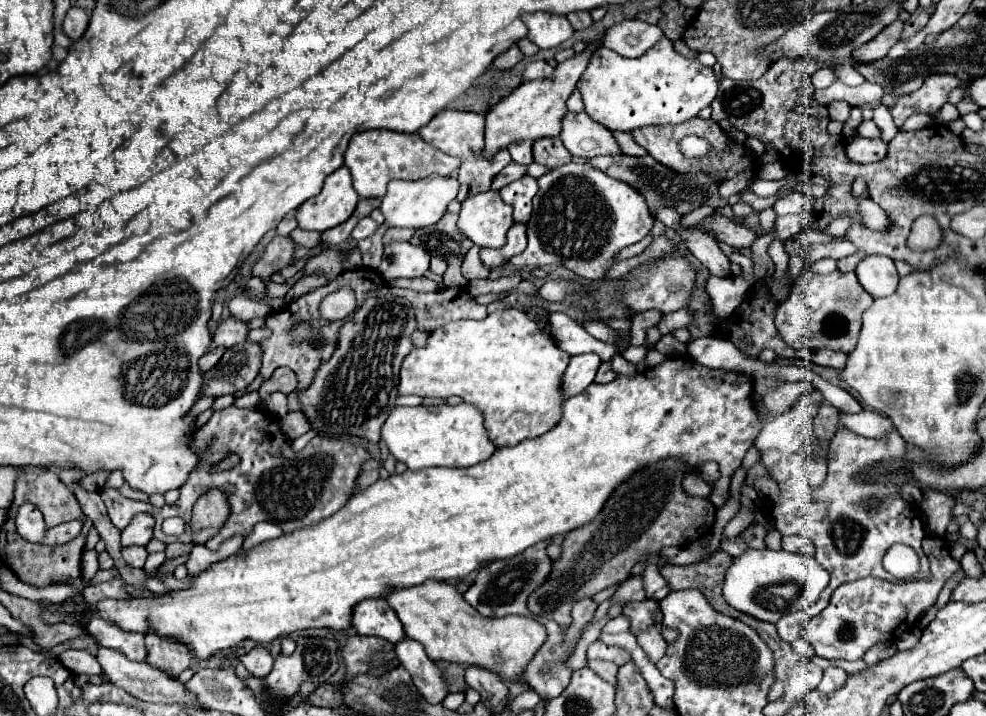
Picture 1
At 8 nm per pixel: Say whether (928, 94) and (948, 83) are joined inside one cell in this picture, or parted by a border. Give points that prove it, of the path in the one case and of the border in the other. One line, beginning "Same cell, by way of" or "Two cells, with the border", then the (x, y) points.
Same cell, by way of (933, 87)

